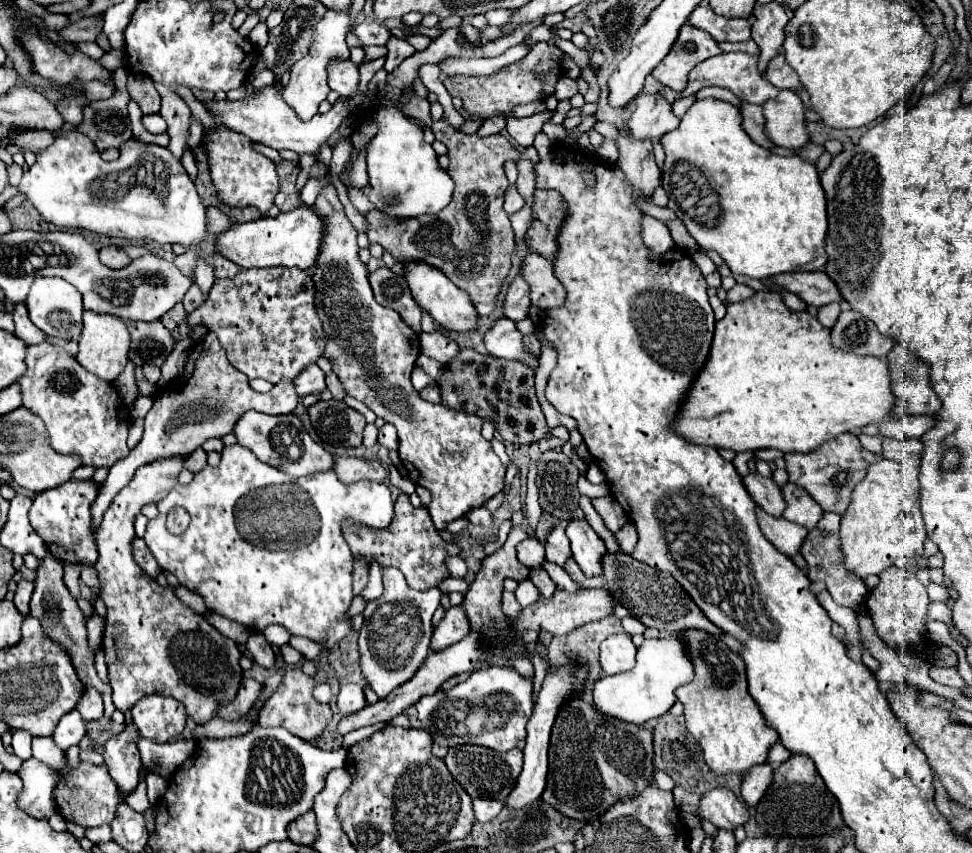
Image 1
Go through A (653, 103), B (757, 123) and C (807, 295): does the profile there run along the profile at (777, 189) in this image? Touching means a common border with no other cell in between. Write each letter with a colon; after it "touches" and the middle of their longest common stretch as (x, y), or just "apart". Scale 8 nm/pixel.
A: touches (672, 130)
B: touches (749, 135)
C: touches (797, 271)

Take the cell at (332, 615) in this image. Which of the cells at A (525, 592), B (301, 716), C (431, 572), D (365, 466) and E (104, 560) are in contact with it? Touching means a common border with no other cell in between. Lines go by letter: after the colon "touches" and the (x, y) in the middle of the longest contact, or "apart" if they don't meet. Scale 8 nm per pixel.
A: apart
B: apart
C: touches (365, 526)
D: touches (354, 481)
E: touches (166, 494)

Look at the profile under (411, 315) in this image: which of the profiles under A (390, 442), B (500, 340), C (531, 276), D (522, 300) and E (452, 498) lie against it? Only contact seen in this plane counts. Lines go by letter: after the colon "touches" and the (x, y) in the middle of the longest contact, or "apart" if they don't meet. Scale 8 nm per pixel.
A: apart
B: apart
C: apart
D: apart
E: touches (389, 307)

